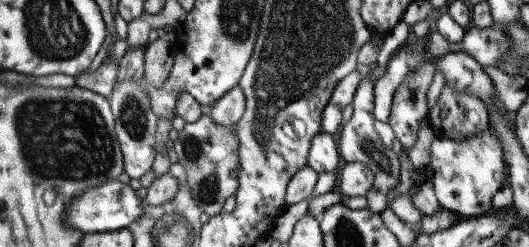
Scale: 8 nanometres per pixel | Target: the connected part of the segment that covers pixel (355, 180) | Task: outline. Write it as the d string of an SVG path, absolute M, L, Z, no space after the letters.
M347 162L341 169L336 191L345 198L364 196L370 191L374 175L364 163Z

